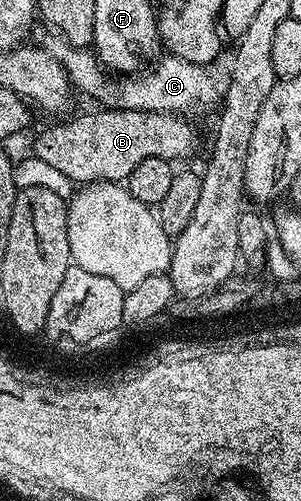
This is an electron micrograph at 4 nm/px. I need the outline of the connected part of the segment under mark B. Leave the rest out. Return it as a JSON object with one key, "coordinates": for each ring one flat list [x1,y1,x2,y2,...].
{"coordinates":[[93,108,90,114,81,114,70,122,61,122,58,126,49,126,33,142,33,154,45,166,50,166,57,174,70,178,76,184,90,182,124,183,143,164,143,160,158,158,174,164,181,164,184,158,193,158,197,154,197,134,185,123,182,117,173,114,160,114,150,110,110,110]]}

